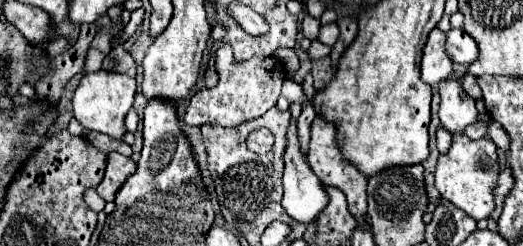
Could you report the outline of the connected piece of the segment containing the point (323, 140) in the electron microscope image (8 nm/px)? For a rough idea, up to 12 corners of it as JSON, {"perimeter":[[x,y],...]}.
{"perimeter":[[316,117],[308,165],[346,195],[358,227],[368,225],[366,183],[338,151],[334,125]]}

